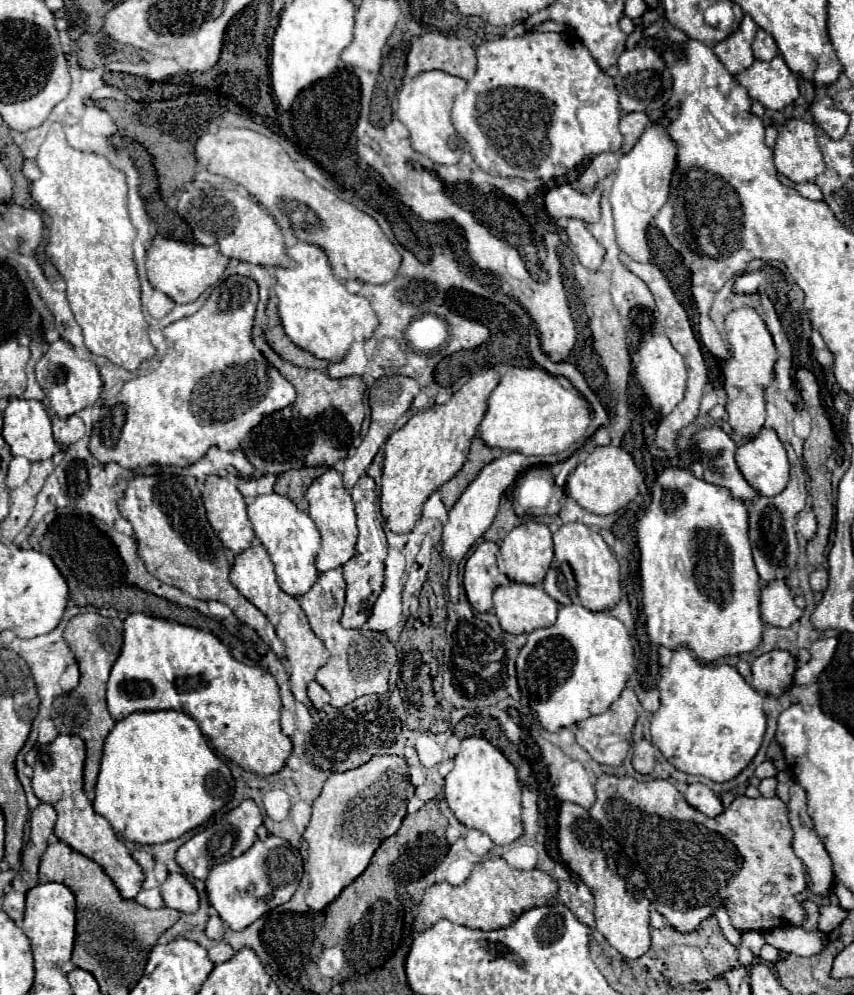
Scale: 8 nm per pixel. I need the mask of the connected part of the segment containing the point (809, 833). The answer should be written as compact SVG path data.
M794 783L790 787L788 813L794 829L794 851L808 869L810 889L816 895L826 897L832 893L832 887L836 883L832 859L824 849L822 841L818 839L812 821L806 813L806 791L800 787L800 783Z

